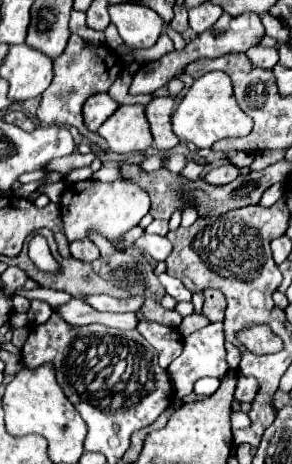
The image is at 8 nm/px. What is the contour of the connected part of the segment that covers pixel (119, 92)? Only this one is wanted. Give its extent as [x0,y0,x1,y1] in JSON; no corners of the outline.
[110,69,152,105]

